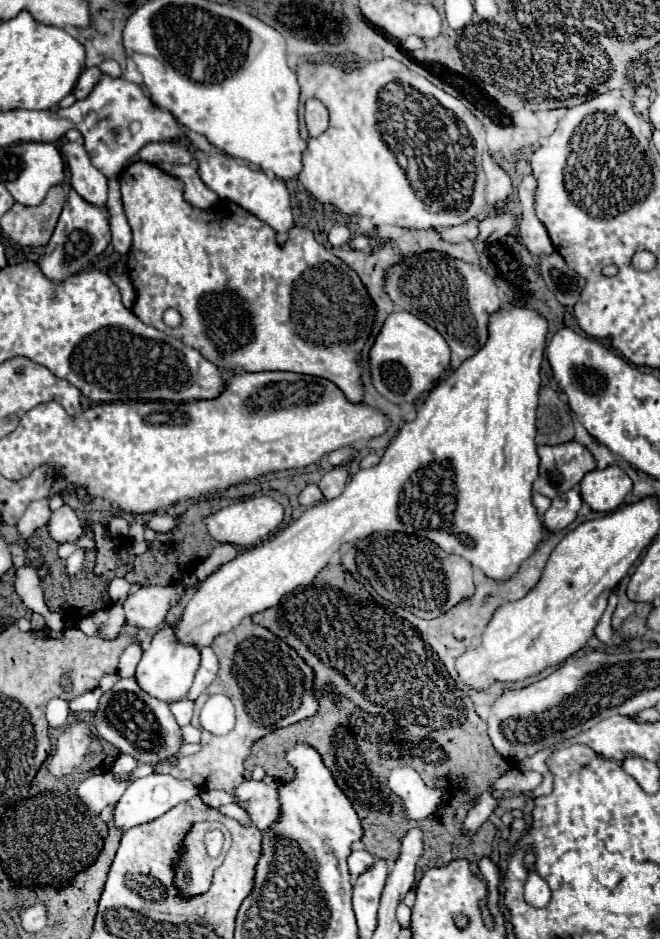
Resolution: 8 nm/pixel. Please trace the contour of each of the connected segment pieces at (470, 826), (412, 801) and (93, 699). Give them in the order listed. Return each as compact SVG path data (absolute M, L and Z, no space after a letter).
M482 792L480 796L480 804L470 808L470 812L464 818L464 826L460 830L460 836L468 836L468 834L476 834L478 828L488 820L488 816L494 810L494 794L492 792Z
M394 768L388 776L388 788L400 798L404 814L410 820L434 816L442 802L442 790L428 788L412 768Z
M96 688L92 692L86 692L84 696L78 696L78 698L70 700L70 712L72 714L76 714L76 712L94 712L98 708L100 696L102 696L102 690Z

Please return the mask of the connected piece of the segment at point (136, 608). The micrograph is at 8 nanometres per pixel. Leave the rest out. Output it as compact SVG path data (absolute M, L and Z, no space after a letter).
M144 586L124 602L126 624L134 628L158 628L164 624L168 610L182 598L184 588Z

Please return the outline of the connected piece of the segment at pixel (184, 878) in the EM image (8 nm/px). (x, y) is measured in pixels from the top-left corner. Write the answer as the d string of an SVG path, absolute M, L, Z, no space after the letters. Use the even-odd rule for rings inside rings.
M196 822L182 838L182 854L174 864L174 888L182 898L192 898L208 892L214 870L224 862L230 848L230 836L220 822ZM210 828L218 828L224 834L224 848L218 858L210 858L204 846L204 834Z

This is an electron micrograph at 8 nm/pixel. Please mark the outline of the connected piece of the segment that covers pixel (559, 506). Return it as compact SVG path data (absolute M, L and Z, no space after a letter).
M568 490L564 496L558 496L552 500L552 506L544 514L544 524L548 526L550 532L564 530L568 524L576 520L576 514L582 506L582 498L578 490Z

